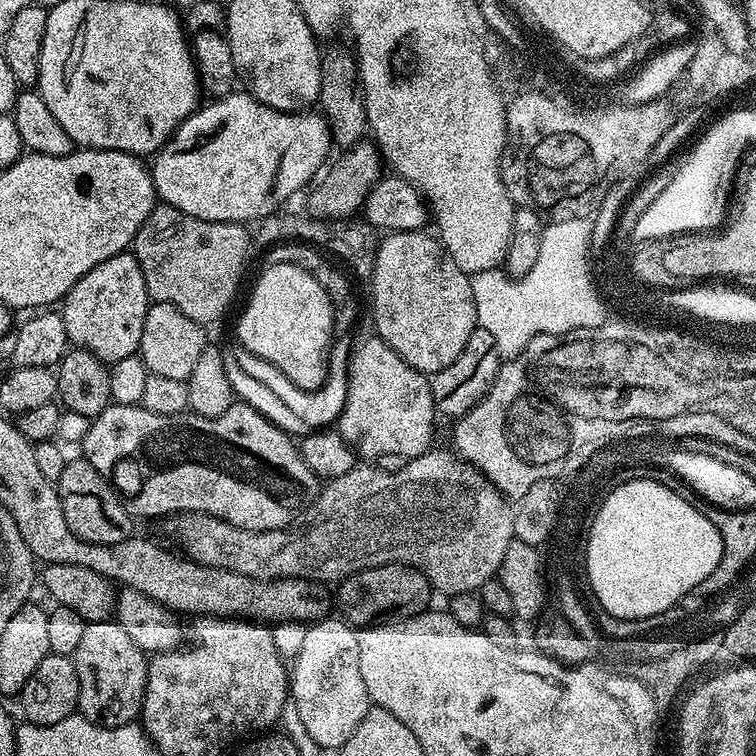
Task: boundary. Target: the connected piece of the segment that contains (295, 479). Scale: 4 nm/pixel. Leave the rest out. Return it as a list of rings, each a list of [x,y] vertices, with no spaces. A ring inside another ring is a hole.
[[[233,402],[226,410],[226,414],[218,414],[214,418],[206,418],[195,414],[163,416],[162,414],[154,414],[142,406],[111,403],[106,410],[102,410],[100,416],[91,421],[88,433],[83,438],[82,448],[84,448],[83,459],[87,460],[90,466],[94,466],[94,470],[98,470],[112,481],[112,487],[126,501],[128,512],[134,518],[140,518],[140,516],[168,516],[171,512],[176,512],[175,514],[203,514],[216,516],[242,530],[254,530],[255,532],[278,530],[279,528],[289,527],[316,499],[322,487],[321,481],[312,473],[310,466],[306,466],[297,441],[268,421],[254,407],[241,402]]]

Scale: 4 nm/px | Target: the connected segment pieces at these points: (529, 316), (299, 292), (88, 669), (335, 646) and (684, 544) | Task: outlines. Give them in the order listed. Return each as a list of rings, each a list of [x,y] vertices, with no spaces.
[[[589,217],[570,218],[566,222],[551,221],[542,234],[542,250],[530,274],[514,278],[508,284],[508,292],[492,292],[492,296],[488,296],[488,300],[496,300],[496,308],[481,308],[479,315],[492,312],[492,320],[488,320],[488,324],[492,324],[490,334],[494,334],[494,342],[501,357],[520,355],[535,336],[560,336],[563,332],[575,334],[581,328],[594,328],[604,324],[606,307],[600,292],[597,291],[593,269],[590,267],[592,245],[592,220]]]
[[[272,262],[257,278],[236,332],[242,347],[258,358],[266,358],[266,362],[274,362],[290,382],[313,392],[324,385],[334,317],[326,290],[307,267],[300,266],[296,262]]]
[[[111,619],[85,623],[78,650],[71,656],[80,683],[79,715],[98,726],[113,728],[133,723],[144,705],[149,657],[134,646],[130,634]]]
[[[334,616],[315,621],[307,628],[298,660],[290,672],[290,698],[314,742],[323,750],[338,750],[372,707],[359,667],[357,631]]]
[[[659,479],[632,480],[618,485],[601,502],[593,526],[589,530],[585,566],[589,584],[609,617],[620,622],[644,622],[662,610],[673,608],[687,592],[695,592],[711,577],[722,558],[720,532],[686,498],[674,494]]]

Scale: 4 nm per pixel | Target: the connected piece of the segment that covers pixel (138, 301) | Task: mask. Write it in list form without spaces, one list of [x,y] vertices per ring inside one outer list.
[[[131,251],[119,252],[114,254],[114,258],[106,258],[106,262],[94,266],[94,270],[90,270],[82,278],[78,278],[78,282],[74,282],[74,286],[64,297],[62,315],[66,334],[75,347],[84,348],[111,366],[122,358],[130,358],[139,353],[142,326],[146,322],[149,303],[146,278],[142,278],[142,266],[138,266],[135,255]]]

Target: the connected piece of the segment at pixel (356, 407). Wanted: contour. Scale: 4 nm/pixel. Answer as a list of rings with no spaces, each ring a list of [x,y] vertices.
[[[372,338],[355,345],[348,362],[348,393],[344,409],[340,411],[338,431],[357,457],[379,458],[382,454],[402,454],[406,458],[420,456],[433,447],[432,427],[436,420],[438,413],[427,375],[411,368],[384,340]]]

